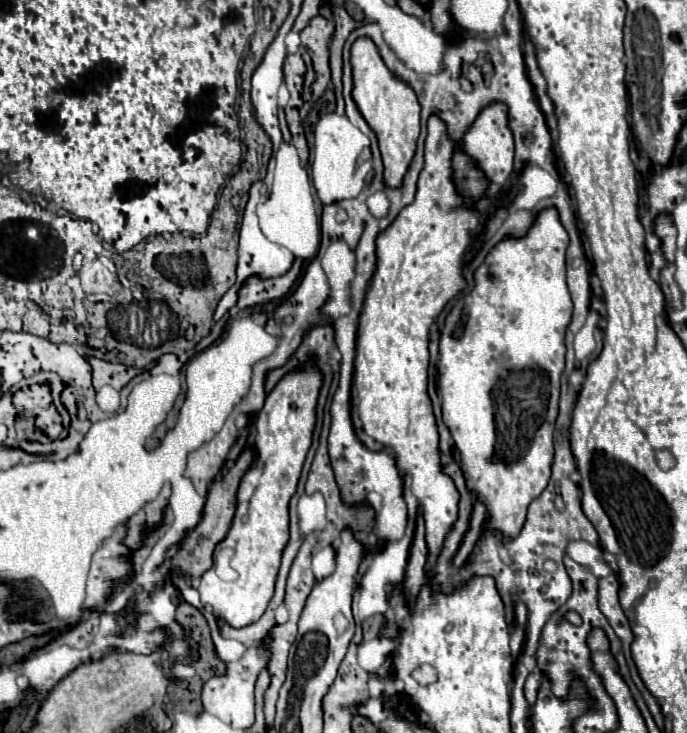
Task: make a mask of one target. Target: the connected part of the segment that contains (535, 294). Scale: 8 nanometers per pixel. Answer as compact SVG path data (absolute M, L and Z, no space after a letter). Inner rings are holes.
M545 209L541 211L531 229L529 235L525 239L505 239L501 241L483 261L483 267L475 271L473 279L475 279L475 287L467 293L461 295L453 309L449 311L447 319L445 319L445 327L441 331L441 341L439 341L439 393L441 393L441 407L443 407L443 423L449 427L455 445L461 453L461 467L465 469L465 473L469 473L469 485L473 485L473 493L483 495L485 497L485 507L487 507L487 515L489 515L489 527L491 529L499 529L507 539L515 537L525 523L525 515L527 515L527 507L533 499L537 499L543 489L547 487L549 479L551 479L551 463L553 463L553 431L555 431L555 419L557 419L557 411L559 411L559 377L565 369L565 331L567 325L571 321L573 315L573 303L569 297L569 289L565 283L565 251L569 245L569 235L565 231L565 227L559 221L559 213L557 209ZM499 355L507 355L509 361L507 363L499 363Z

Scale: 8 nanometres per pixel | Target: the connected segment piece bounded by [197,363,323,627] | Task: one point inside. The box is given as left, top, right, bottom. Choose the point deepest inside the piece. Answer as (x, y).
(260, 528)

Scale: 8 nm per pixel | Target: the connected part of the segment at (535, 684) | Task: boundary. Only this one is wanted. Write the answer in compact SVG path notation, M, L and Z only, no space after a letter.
M533 673L533 675L527 677L525 687L523 687L523 693L525 693L527 703L533 705L533 701L537 699L537 689L539 689L539 685L541 685L543 681L545 681L545 675L543 675L543 673Z

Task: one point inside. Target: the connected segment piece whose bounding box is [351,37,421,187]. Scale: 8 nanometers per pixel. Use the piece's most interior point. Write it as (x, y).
(391, 109)

